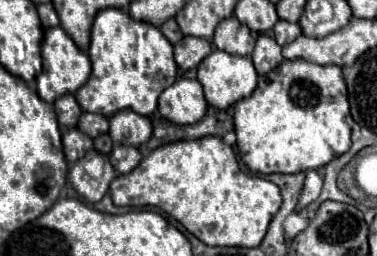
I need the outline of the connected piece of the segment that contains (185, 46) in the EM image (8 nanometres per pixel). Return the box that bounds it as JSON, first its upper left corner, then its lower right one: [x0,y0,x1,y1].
[174,37,212,71]

